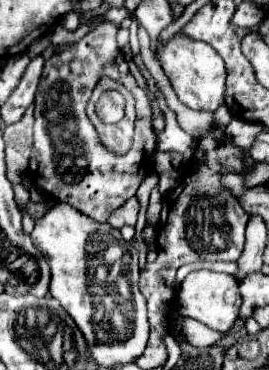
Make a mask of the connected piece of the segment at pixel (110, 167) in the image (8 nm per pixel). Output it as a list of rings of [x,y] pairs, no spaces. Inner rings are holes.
[[[102,23],[82,41],[52,55],[44,63],[44,73],[36,91],[34,149],[28,167],[32,179],[46,195],[62,203],[70,203],[74,209],[100,223],[106,223],[114,209],[122,207],[136,195],[140,183],[148,175],[148,167],[152,165],[156,151],[156,133],[152,129],[148,97],[130,73],[130,67],[116,45],[116,33],[118,29],[114,23]],[[100,77],[110,77],[122,83],[136,99],[136,135],[134,145],[126,155],[114,155],[102,147],[94,125],[86,117],[86,103],[90,101]]]

